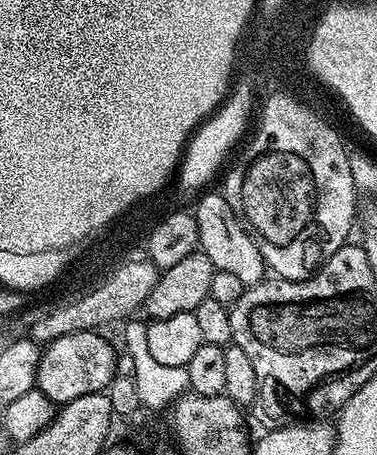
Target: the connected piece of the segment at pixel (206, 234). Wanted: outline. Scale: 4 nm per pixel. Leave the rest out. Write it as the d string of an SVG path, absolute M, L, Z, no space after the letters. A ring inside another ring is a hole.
M206 190L196 200L198 203L197 207L195 206L197 228L199 229L199 250L207 253L207 257L211 257L211 265L214 269L232 273L239 277L244 285L261 282L266 278L267 266L254 236L243 226L220 190L208 191Z

